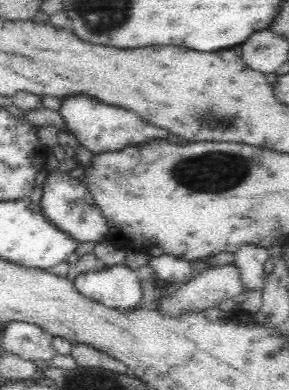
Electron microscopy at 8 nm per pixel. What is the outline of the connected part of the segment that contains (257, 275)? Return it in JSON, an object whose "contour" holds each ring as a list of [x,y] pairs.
{"contour":[[[244,245],[237,250],[233,263],[239,270],[239,282],[243,287],[242,292],[248,295],[250,292],[262,290],[266,284],[264,265],[271,258],[267,249],[252,245]]]}

